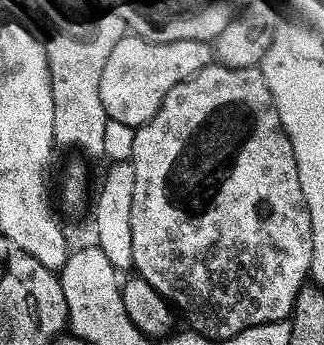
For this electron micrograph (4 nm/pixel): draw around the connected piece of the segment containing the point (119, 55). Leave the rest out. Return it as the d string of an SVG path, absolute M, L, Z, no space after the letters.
M130 32L122 38L108 60L104 60L104 72L100 72L100 100L111 123L137 128L142 126L160 108L164 96L184 80L196 76L215 61L214 48L210 42L200 40L172 40L171 42L149 42Z

